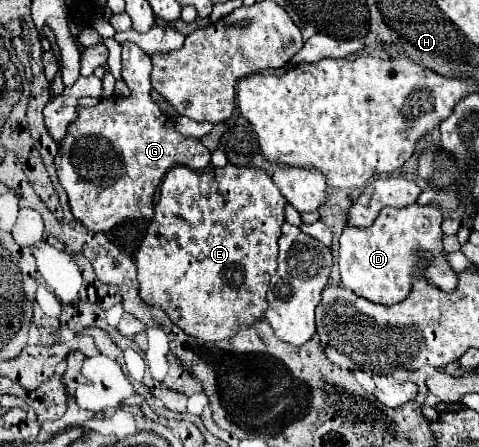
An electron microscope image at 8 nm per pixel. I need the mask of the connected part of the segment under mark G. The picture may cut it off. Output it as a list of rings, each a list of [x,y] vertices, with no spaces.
[[[123,42],[123,80],[129,86],[129,96],[113,96],[102,99],[96,106],[81,108],[77,118],[67,128],[63,142],[59,144],[59,154],[55,158],[55,168],[59,182],[69,198],[69,208],[73,216],[91,232],[107,232],[115,224],[125,220],[153,218],[153,196],[161,184],[165,172],[173,166],[187,166],[191,170],[203,170],[209,166],[209,150],[195,138],[187,138],[175,130],[175,126],[165,126],[167,116],[161,112],[157,102],[151,98],[151,58],[139,50],[133,42]]]

